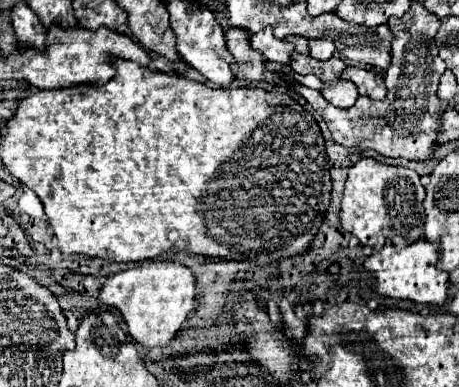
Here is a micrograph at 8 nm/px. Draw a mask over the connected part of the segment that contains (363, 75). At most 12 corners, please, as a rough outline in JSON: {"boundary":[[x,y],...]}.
{"boundary":[[343,69],[341,79],[353,81],[359,95],[385,99],[383,77],[359,69]]}

